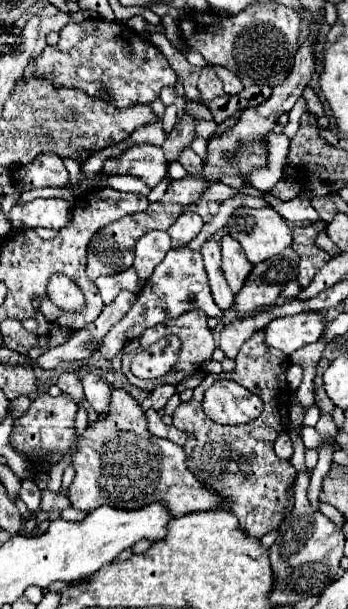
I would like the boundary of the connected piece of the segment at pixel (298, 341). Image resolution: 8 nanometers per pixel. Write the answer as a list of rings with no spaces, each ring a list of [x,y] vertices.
[[[301,312],[295,316],[273,320],[265,328],[267,346],[285,354],[293,354],[305,344],[317,342],[325,330],[325,316],[319,312]]]

